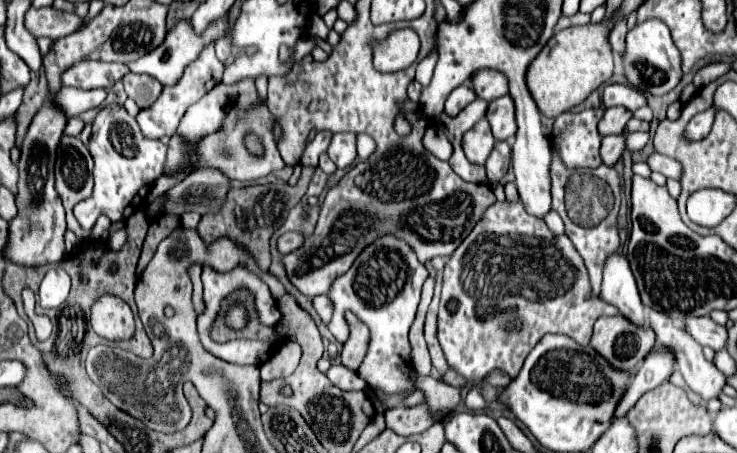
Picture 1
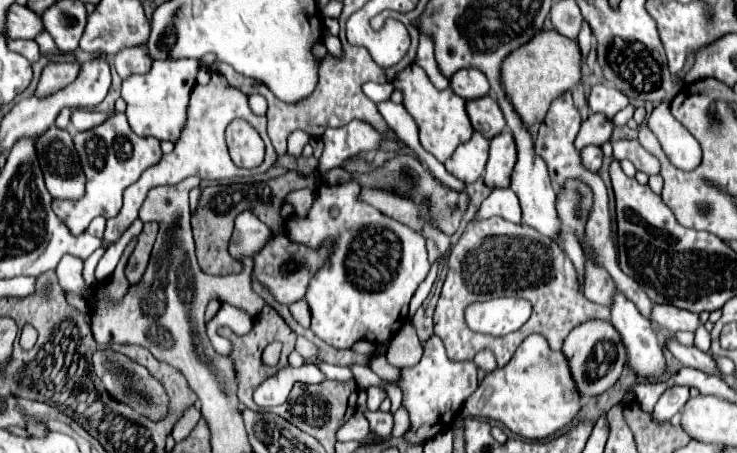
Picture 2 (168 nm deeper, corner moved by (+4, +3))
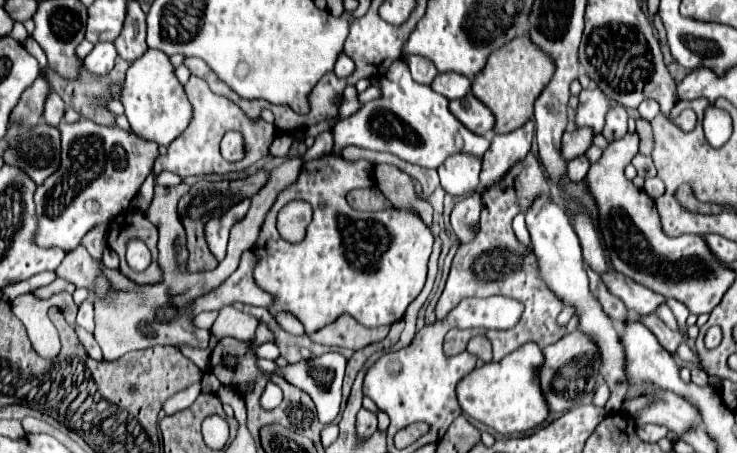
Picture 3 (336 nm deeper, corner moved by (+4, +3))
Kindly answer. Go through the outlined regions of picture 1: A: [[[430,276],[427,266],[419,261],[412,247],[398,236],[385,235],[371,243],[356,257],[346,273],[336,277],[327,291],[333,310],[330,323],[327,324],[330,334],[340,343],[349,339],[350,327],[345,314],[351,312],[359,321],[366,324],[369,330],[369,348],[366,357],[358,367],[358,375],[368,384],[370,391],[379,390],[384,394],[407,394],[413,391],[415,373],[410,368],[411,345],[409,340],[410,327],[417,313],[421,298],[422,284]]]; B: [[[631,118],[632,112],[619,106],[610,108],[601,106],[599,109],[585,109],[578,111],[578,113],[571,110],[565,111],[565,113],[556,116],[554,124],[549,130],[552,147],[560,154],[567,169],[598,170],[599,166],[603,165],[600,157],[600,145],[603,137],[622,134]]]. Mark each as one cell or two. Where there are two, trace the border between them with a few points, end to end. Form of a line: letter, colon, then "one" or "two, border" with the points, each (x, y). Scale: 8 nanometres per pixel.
A: one
B: two, border (605, 108), (596, 126), (602, 138)

